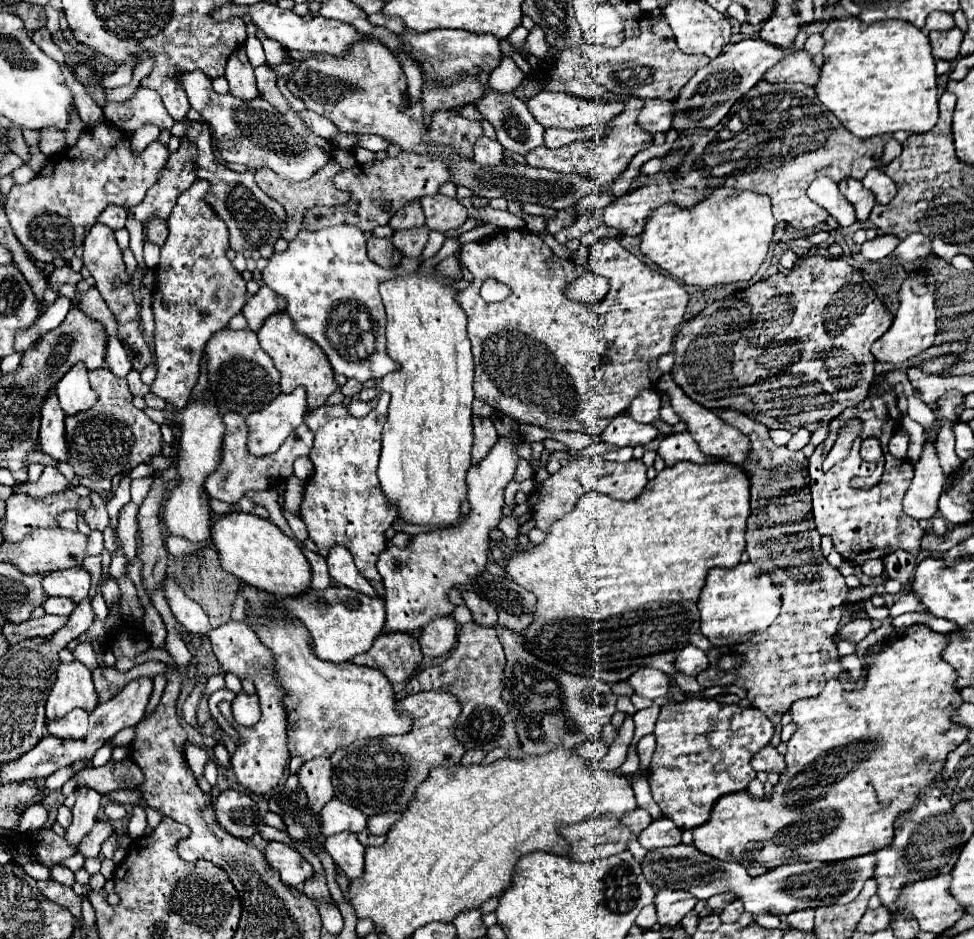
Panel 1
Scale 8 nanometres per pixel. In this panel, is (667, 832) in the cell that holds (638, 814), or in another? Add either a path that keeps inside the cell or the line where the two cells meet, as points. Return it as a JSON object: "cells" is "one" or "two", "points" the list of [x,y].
{"cells":"two","points":[[637,836],[639,836],[639,833],[643,831],[644,828],[647,828],[648,824],[651,824],[654,820]]}

